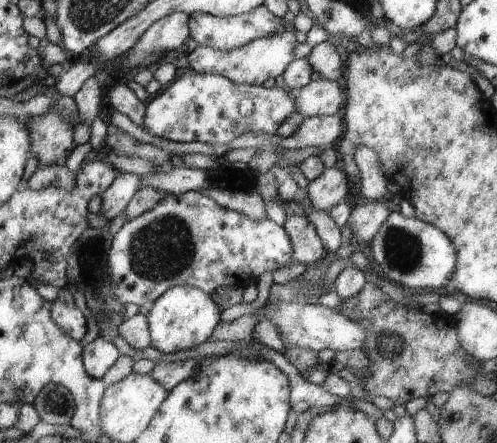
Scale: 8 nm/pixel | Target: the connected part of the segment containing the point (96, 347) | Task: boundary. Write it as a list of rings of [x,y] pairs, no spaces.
[[[98,337],[83,348],[82,361],[89,376],[101,379],[120,356],[121,352],[113,342]]]

